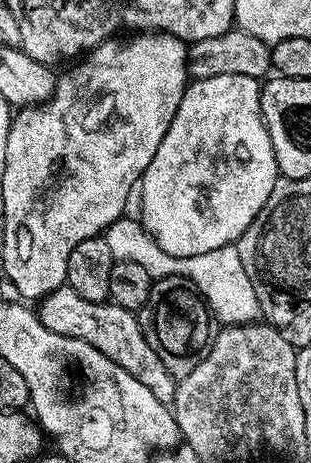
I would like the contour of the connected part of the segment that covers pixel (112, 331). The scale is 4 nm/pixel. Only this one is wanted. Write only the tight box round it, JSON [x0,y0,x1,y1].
[35,284,177,403]

